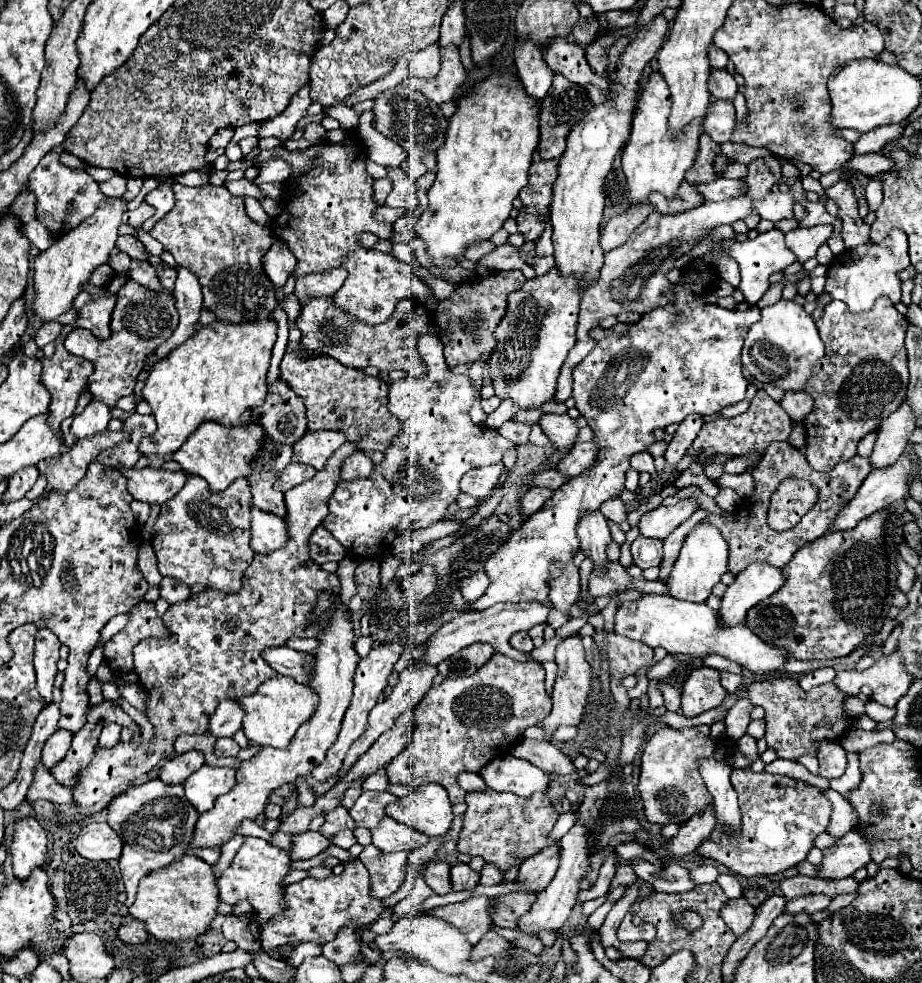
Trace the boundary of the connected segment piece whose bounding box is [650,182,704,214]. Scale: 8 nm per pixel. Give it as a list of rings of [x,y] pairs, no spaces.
[[[682,182],[676,196],[672,198],[664,198],[660,194],[652,194],[650,196],[650,202],[656,206],[656,210],[660,210],[662,214],[678,214],[678,212],[684,212],[688,208],[696,208],[700,206],[704,200],[702,196],[696,192],[696,188],[688,182]]]

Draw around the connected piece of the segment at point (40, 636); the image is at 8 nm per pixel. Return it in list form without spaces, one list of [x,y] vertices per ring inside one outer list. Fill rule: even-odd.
[[[38,630],[36,634],[36,648],[34,648],[34,668],[36,668],[36,690],[44,700],[44,706],[52,702],[52,686],[54,686],[54,676],[58,672],[56,662],[58,662],[58,650],[60,650],[60,640],[44,630]]]

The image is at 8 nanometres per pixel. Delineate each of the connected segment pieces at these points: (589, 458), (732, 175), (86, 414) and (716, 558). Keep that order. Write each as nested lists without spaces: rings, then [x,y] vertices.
[[[578,442],[556,464],[556,470],[566,478],[574,478],[574,476],[580,476],[584,470],[588,470],[594,462],[596,462],[596,444],[594,442]]]
[[[733,162],[728,165],[725,171],[722,172],[722,176],[728,179],[738,179],[746,177],[748,173],[748,167],[746,164]]]
[[[92,400],[82,414],[74,416],[72,422],[72,432],[76,434],[76,438],[84,438],[84,436],[94,436],[102,430],[108,428],[110,422],[110,406],[106,406],[102,400]]]
[[[706,520],[698,522],[696,528],[688,534],[678,560],[674,562],[674,568],[670,572],[670,578],[666,582],[666,588],[670,596],[678,600],[688,600],[688,602],[704,602],[710,594],[712,588],[720,582],[722,574],[726,572],[728,566],[728,544],[716,530],[716,526],[708,524]]]

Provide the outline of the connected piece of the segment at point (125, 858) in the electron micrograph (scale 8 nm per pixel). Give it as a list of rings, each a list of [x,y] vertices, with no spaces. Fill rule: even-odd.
[[[150,780],[146,784],[132,786],[124,794],[116,796],[108,804],[106,810],[108,810],[106,822],[124,840],[122,856],[118,860],[126,896],[128,896],[124,906],[134,904],[136,888],[138,888],[138,882],[142,876],[146,876],[148,872],[152,872],[156,868],[168,866],[172,860],[178,860],[186,852],[192,852],[192,854],[204,858],[210,866],[214,866],[216,860],[220,858],[220,854],[218,854],[220,848],[190,848],[188,846],[192,840],[192,834],[194,834],[194,824],[198,820],[198,812],[192,808],[192,804],[188,804],[188,800],[184,800],[184,788],[180,784],[164,786],[160,780]]]

